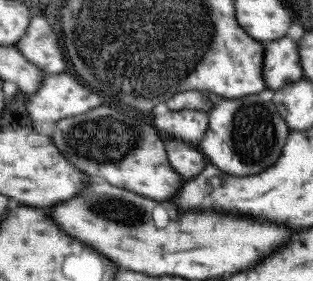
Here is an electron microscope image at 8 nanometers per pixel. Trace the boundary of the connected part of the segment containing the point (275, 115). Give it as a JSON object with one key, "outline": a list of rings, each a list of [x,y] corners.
{"outline":[[[261,90],[235,101],[221,101],[209,111],[209,127],[199,141],[199,151],[211,165],[229,175],[255,175],[277,161],[290,129],[273,105],[272,94]]]}

